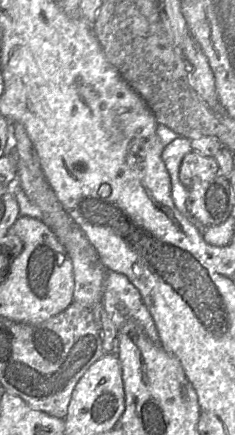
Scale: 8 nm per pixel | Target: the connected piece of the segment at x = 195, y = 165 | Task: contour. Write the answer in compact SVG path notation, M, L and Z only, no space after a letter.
M191 151L181 161L179 180L183 186L190 189L193 185L218 175L218 169L214 157L202 156Z

